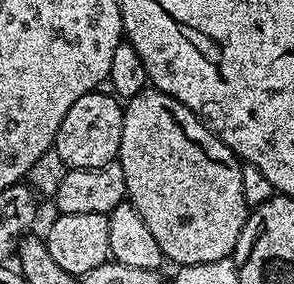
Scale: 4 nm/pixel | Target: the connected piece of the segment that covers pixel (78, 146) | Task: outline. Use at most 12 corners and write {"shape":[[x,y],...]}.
{"shape":[[97,91],[68,107],[52,146],[66,169],[117,162],[123,102]]}

